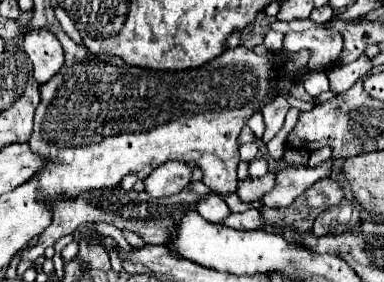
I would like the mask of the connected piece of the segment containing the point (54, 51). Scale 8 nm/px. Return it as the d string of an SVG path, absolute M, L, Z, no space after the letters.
M34 29L24 37L24 51L34 65L34 79L44 85L64 65L64 51L58 39L44 29Z

